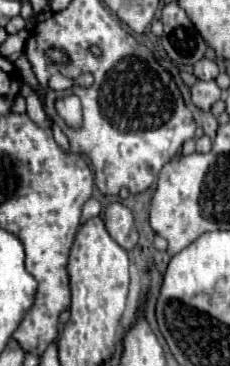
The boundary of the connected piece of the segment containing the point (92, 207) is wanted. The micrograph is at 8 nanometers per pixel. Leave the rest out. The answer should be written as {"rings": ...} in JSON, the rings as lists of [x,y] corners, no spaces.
{"rings":[[[95,198],[87,200],[87,202],[85,202],[85,206],[83,206],[81,224],[85,224],[89,218],[95,218],[95,216],[99,216],[99,212],[101,212],[101,204],[99,204],[99,200],[95,200]]]}

